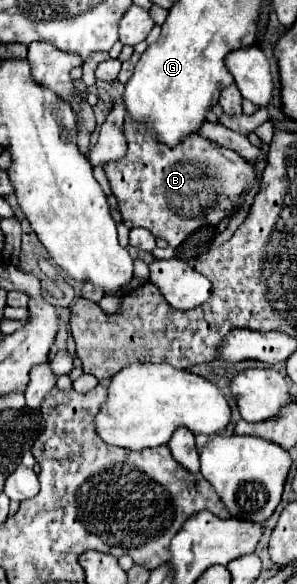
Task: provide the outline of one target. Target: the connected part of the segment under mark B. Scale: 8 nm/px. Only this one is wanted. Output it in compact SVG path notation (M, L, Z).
M126 118L124 136L128 142L126 156L104 164L112 192L118 198L122 220L128 228L142 226L150 230L174 248L194 230L216 226L232 208L238 208L256 176L256 168L236 152L196 134L168 148L146 128Z

